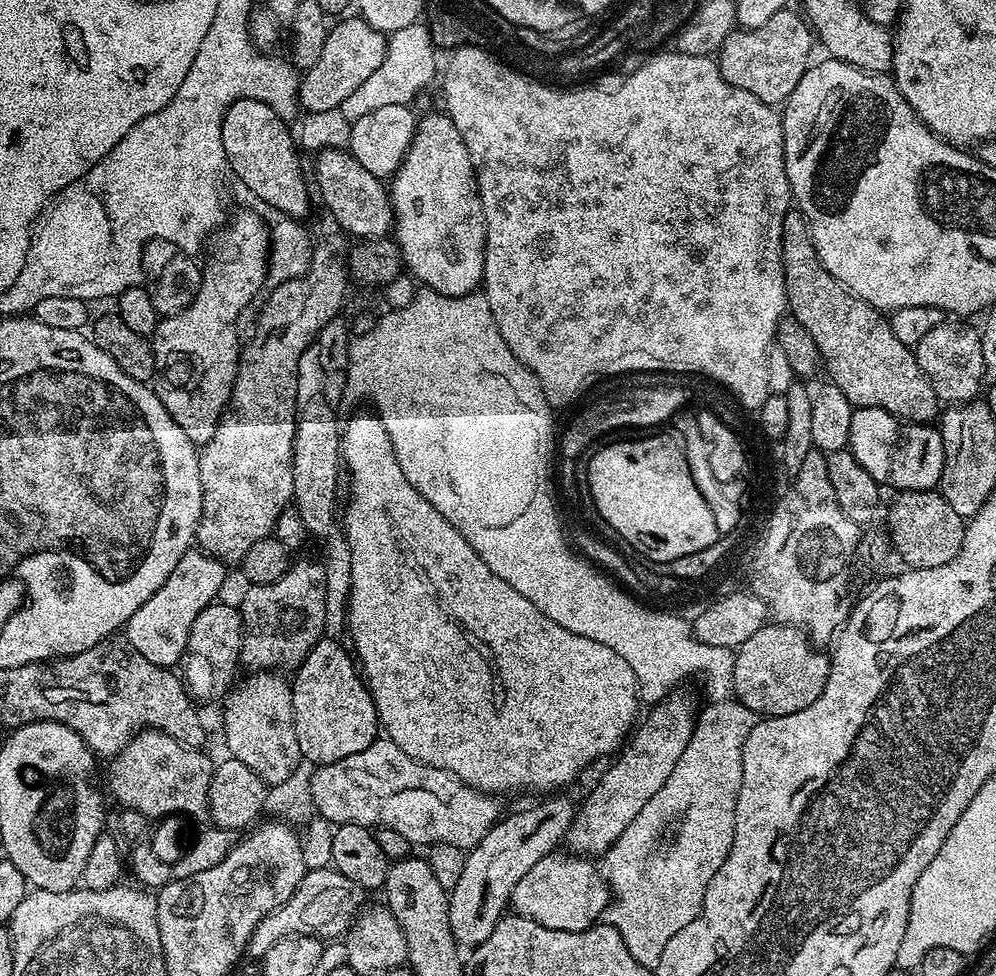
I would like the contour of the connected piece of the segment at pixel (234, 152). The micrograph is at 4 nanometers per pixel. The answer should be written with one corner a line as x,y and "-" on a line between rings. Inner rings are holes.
267,99
239,100
228,107
222,118
222,146
227,167
232,167
233,174
262,203
280,212
276,214
281,217
304,218
308,212
308,184
300,165
301,153
285,117
275,112

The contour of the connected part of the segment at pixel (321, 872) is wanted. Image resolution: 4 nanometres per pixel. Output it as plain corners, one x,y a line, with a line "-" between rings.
331,866
305,871
302,882
294,890
294,894
290,894
288,901
266,914
262,922
258,922
254,934
248,940
247,951
251,955
253,952
256,958
263,958
266,950
270,950
270,946
274,946
274,942
281,938
290,940
293,936
343,937
361,909
360,896
362,889

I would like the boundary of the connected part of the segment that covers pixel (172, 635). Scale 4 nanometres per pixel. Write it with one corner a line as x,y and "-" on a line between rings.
190,550
170,570
170,578
162,582
159,590
150,597
128,619
126,635
130,646
155,664
176,666
181,663
186,650
186,638
190,638
190,626
194,626
194,618
202,614
207,604
213,603
224,584
225,565
215,558
209,558
203,551

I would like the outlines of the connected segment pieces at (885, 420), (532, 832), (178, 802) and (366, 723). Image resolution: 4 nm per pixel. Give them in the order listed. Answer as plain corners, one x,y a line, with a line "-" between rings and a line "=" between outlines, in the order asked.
856,408
850,418
848,448
877,484
905,492
926,492
940,482
944,465
944,443
939,427
910,424
881,408
=
564,794
541,799
544,800
541,804
536,804
533,808
524,808
505,820
504,817
497,819
487,834
465,855
458,886
451,888
448,894
450,930
456,934
457,945
475,946
486,942
486,938
490,938
490,933
494,931
494,926
498,926
500,917
505,915
512,899
512,888
518,886
518,878
525,876
544,856
553,855
559,849
556,847
567,837
574,815
574,804
560,795
=
141,730
127,746
111,757
108,788
124,808
138,810
149,818
208,816
208,791
214,760
199,747
184,744
164,732
=
322,638
306,654
291,677
294,734
298,734
301,757
312,766
338,762
366,750
378,738
376,703
354,659
336,640

